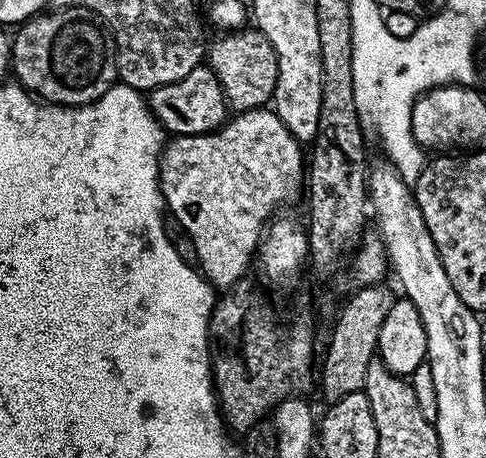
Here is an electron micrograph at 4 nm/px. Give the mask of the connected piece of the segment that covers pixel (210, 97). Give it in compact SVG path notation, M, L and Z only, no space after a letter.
M206 63L194 67L190 75L174 83L166 83L162 87L151 90L146 100L152 113L159 119L160 125L169 134L177 137L212 133L230 117L228 101L218 83L218 75L214 75L214 71Z

